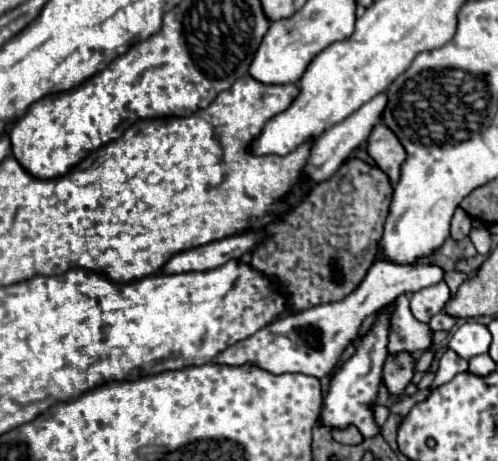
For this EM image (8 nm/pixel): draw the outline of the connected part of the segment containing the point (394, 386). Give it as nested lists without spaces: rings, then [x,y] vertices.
[[[408,352],[388,356],[384,364],[384,382],[392,394],[400,394],[412,380],[414,358]]]

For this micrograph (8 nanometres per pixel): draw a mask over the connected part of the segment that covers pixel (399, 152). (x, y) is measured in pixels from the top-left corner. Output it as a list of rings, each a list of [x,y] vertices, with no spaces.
[[[378,122],[372,128],[372,132],[368,136],[366,152],[372,156],[376,166],[382,172],[386,172],[390,176],[390,180],[396,184],[396,180],[400,176],[400,166],[406,160],[406,150],[386,124]]]

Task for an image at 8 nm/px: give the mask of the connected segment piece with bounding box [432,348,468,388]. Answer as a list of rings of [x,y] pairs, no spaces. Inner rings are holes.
[[[444,350],[444,354],[440,356],[440,362],[438,362],[438,370],[436,370],[436,378],[432,382],[432,388],[440,386],[440,384],[446,384],[450,382],[456,374],[460,372],[466,372],[468,370],[468,362],[458,356],[454,350]]]

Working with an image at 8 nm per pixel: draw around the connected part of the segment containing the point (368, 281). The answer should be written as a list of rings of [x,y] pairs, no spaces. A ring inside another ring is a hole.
[[[378,260],[368,270],[362,284],[342,302],[322,304],[318,308],[310,308],[300,314],[284,314],[282,318],[270,322],[268,326],[260,328],[254,336],[226,348],[218,354],[216,362],[222,366],[246,366],[254,364],[270,374],[306,374],[314,378],[324,378],[334,372],[340,362],[342,350],[356,338],[356,330],[362,320],[372,314],[374,310],[390,304],[400,294],[412,294],[420,288],[438,284],[444,280],[444,270],[438,264],[394,264],[388,260]]]

